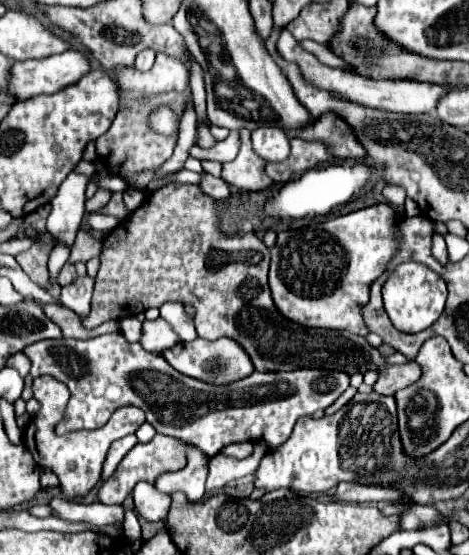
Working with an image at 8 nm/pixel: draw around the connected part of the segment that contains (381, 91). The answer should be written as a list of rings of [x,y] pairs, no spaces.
[[[283,27],[281,37],[277,41],[277,51],[281,53],[283,59],[293,61],[299,65],[303,77],[311,81],[313,85],[325,89],[325,91],[339,91],[341,95],[349,97],[351,101],[357,101],[367,107],[375,109],[385,109],[385,111],[397,111],[397,113],[431,113],[437,107],[437,101],[445,97],[445,93],[451,93],[453,87],[449,85],[435,85],[435,83],[417,83],[417,81],[371,81],[365,77],[359,77],[355,73],[343,71],[343,69],[331,69],[323,63],[319,63],[311,53],[303,51],[295,37]]]

